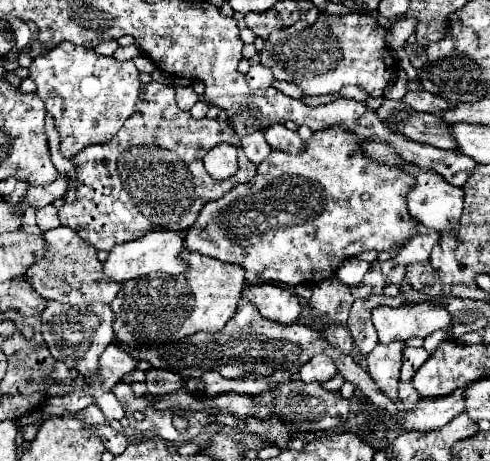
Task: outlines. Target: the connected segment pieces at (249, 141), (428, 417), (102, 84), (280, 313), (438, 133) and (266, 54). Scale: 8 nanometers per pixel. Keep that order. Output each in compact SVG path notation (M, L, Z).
M255 131L255 133L243 137L243 151L245 151L245 157L247 157L253 165L259 165L259 163L271 153L271 147L269 147L269 143L265 141L263 133L261 133L261 131Z
M457 389L451 395L437 397L437 399L421 399L413 411L407 411L405 417L399 421L401 427L413 431L425 429L439 429L447 425L455 415L465 411L465 389Z
M61 43L47 55L29 65L31 79L37 83L37 95L43 99L47 113L55 119L61 135L61 155L73 157L87 145L109 143L123 123L135 113L139 95L139 71L133 61L115 61L97 55L93 49Z
M249 285L241 295L249 299L265 319L271 321L293 323L301 313L299 297L277 285Z
M385 99L383 105L377 109L377 113L393 131L417 143L457 151L457 143L453 143L449 127L437 115L413 111L403 101L391 101L391 99Z
M321 13L315 25L299 21L293 27L273 31L265 41L259 61L273 71L275 79L299 85L305 95L329 95L341 87L357 85L369 91L371 97L381 97L385 85L391 81L391 71L385 59L394 58L386 48L386 31L379 26L367 13Z

